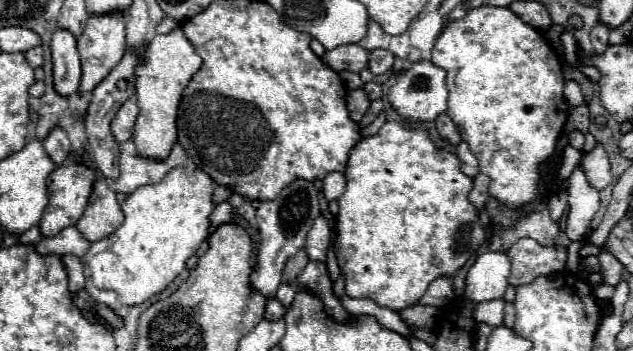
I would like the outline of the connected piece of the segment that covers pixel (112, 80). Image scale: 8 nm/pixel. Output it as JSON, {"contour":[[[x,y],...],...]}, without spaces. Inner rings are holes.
{"contour":[[[126,52],[124,58],[118,62],[118,66],[92,90],[92,98],[84,116],[84,128],[86,128],[86,138],[90,146],[90,156],[98,172],[102,172],[104,178],[116,180],[118,178],[118,142],[114,140],[110,132],[110,122],[118,108],[134,96],[134,68],[138,64],[138,54],[136,52]]]}

